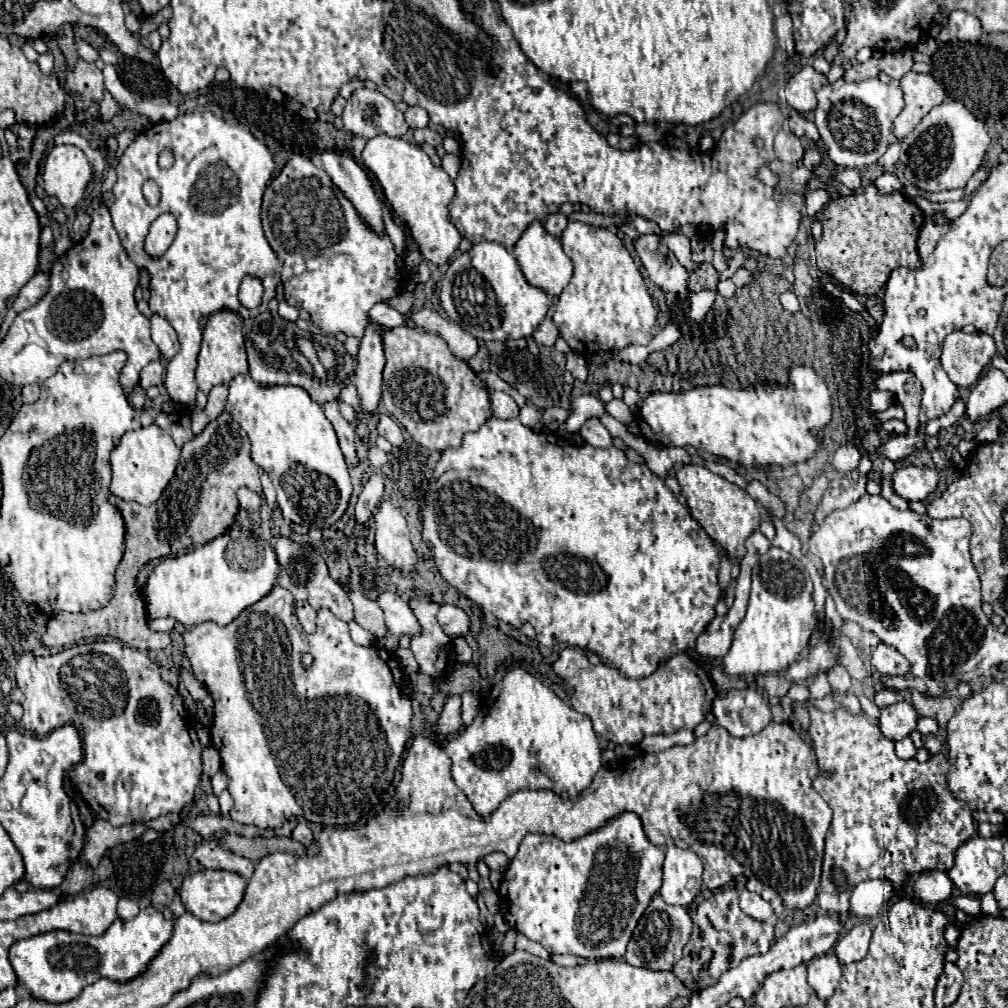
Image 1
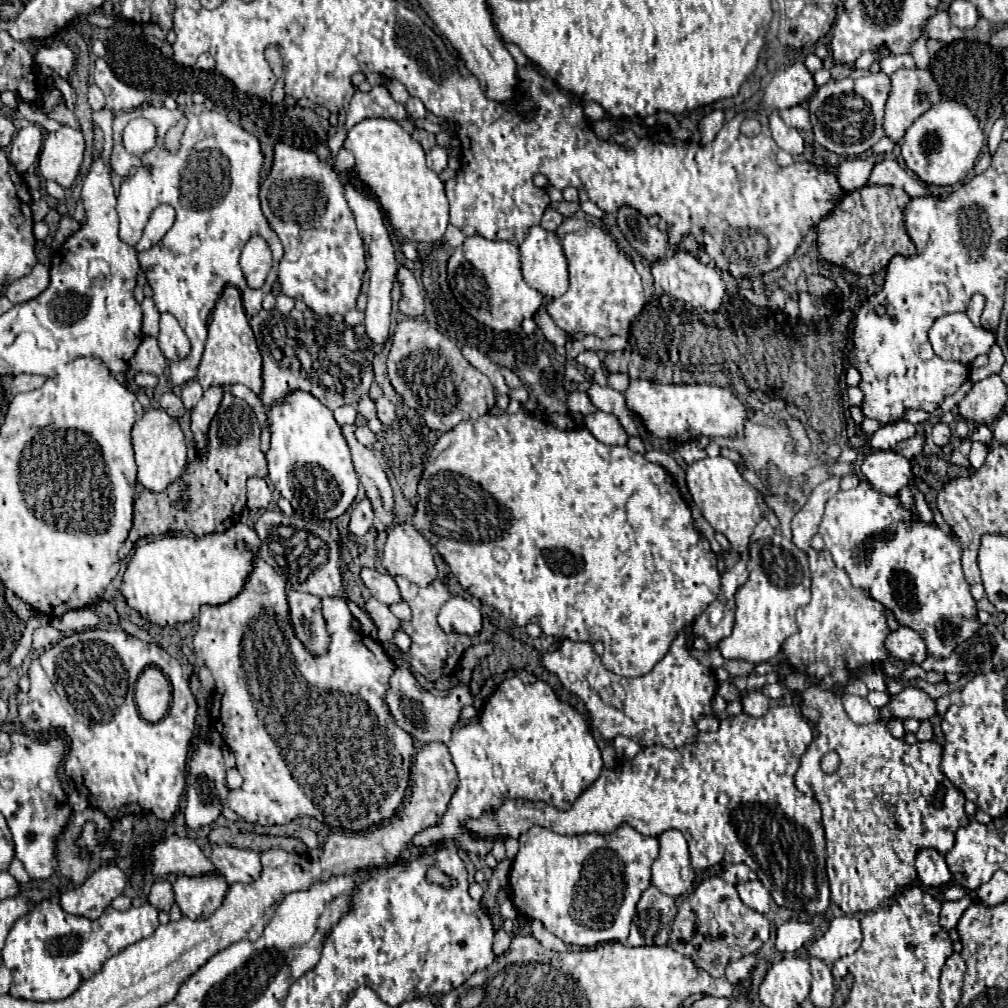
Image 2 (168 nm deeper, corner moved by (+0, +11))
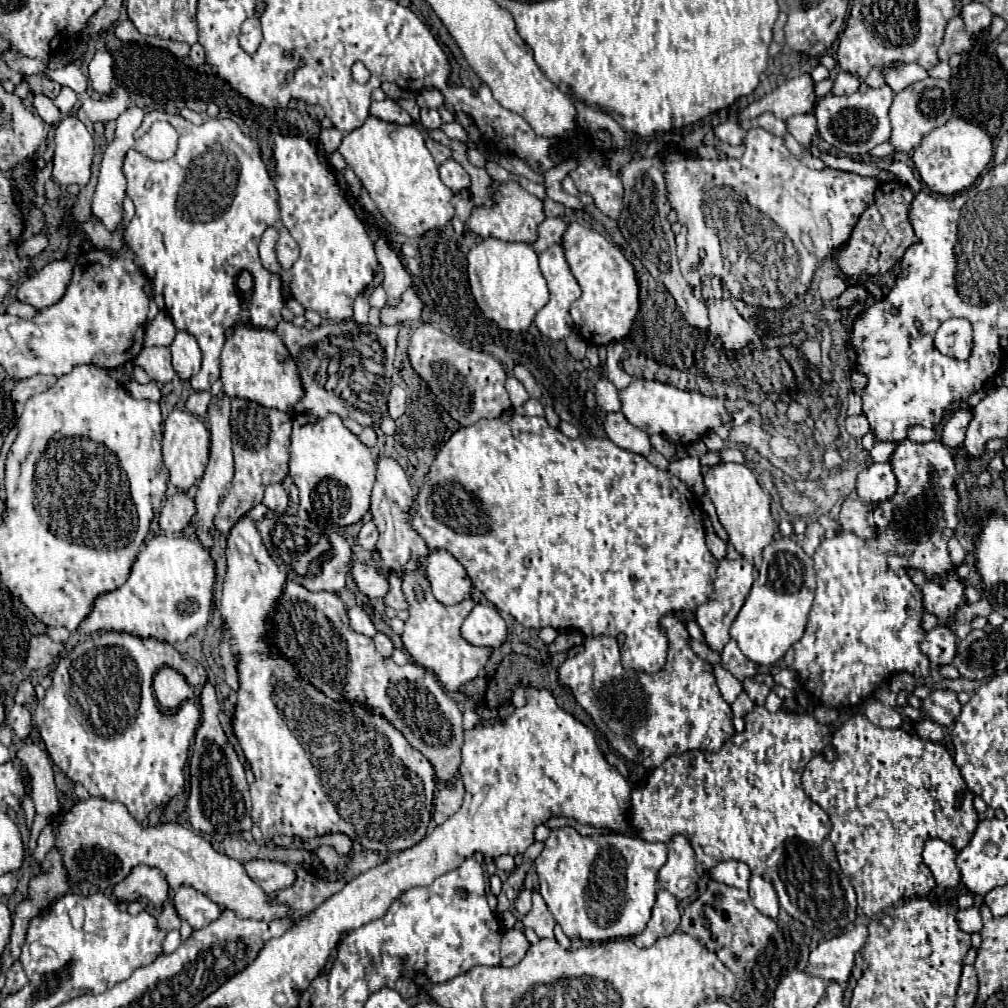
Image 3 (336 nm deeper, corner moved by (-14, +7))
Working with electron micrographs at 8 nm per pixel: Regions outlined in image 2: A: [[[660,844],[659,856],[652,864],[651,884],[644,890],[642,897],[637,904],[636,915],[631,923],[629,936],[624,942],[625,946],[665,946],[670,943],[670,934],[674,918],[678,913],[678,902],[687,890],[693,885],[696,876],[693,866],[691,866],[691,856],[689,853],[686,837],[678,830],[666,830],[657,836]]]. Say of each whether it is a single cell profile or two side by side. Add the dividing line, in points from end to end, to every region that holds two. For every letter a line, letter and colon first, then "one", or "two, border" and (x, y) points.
A: two, border (651, 884), (665, 893), (678, 900)

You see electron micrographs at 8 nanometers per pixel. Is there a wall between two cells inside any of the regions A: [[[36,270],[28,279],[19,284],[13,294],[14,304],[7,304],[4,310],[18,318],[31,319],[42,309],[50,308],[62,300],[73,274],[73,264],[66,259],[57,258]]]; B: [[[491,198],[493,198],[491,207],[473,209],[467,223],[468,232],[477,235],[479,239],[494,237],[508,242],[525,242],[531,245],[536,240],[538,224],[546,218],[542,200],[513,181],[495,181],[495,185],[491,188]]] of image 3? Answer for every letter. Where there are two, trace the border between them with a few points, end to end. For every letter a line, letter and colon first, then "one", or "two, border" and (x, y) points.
A: two, border (15, 299), (33, 305), (38, 311)
B: one

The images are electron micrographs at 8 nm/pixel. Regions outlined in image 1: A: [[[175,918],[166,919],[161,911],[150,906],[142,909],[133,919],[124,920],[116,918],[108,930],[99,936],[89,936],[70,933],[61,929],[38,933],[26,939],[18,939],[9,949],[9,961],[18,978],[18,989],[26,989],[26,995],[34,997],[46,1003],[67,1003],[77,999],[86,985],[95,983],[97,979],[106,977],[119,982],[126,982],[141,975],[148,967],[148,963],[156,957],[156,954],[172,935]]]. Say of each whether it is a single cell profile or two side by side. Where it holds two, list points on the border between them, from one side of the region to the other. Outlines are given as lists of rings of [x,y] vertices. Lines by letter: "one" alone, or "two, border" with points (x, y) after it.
A: one

